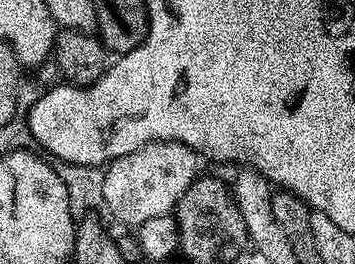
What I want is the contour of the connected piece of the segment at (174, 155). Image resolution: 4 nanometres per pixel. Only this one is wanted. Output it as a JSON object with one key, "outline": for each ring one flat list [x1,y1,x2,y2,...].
{"outline":[[148,142,143,144,143,148,135,148,135,152,127,152,127,156,119,156,113,159,104,167,105,179,103,180,102,196,104,198,104,209,109,209,115,217,121,222,126,222,126,227,136,228,142,226,147,220,151,220,155,216,163,216,164,214,173,214,177,208,177,201,183,196,183,192,187,192,187,188,199,177,199,170,197,170,197,162,199,163,199,155,194,152,190,146,184,146,182,142]]}

